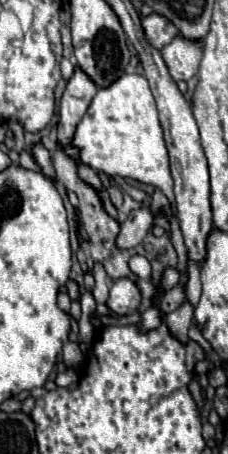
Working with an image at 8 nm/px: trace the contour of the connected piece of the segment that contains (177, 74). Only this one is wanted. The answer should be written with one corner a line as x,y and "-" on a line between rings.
175,38
171,44
167,44
163,50
163,60
169,68
169,74
175,82
179,80
191,80
197,70
203,56
203,44
201,42
187,42
185,38

